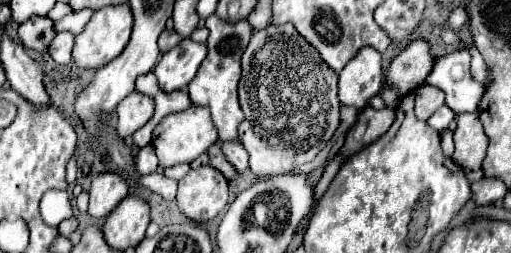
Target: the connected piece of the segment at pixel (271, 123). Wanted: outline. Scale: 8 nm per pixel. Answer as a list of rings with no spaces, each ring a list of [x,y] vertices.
[[[291,23],[269,25],[255,31],[249,47],[243,53],[243,73],[239,81],[239,103],[245,113],[245,121],[239,125],[239,141],[249,153],[249,169],[253,175],[281,175],[293,167],[313,161],[313,157],[329,143],[339,127],[339,97],[337,97],[337,73],[319,57]]]

